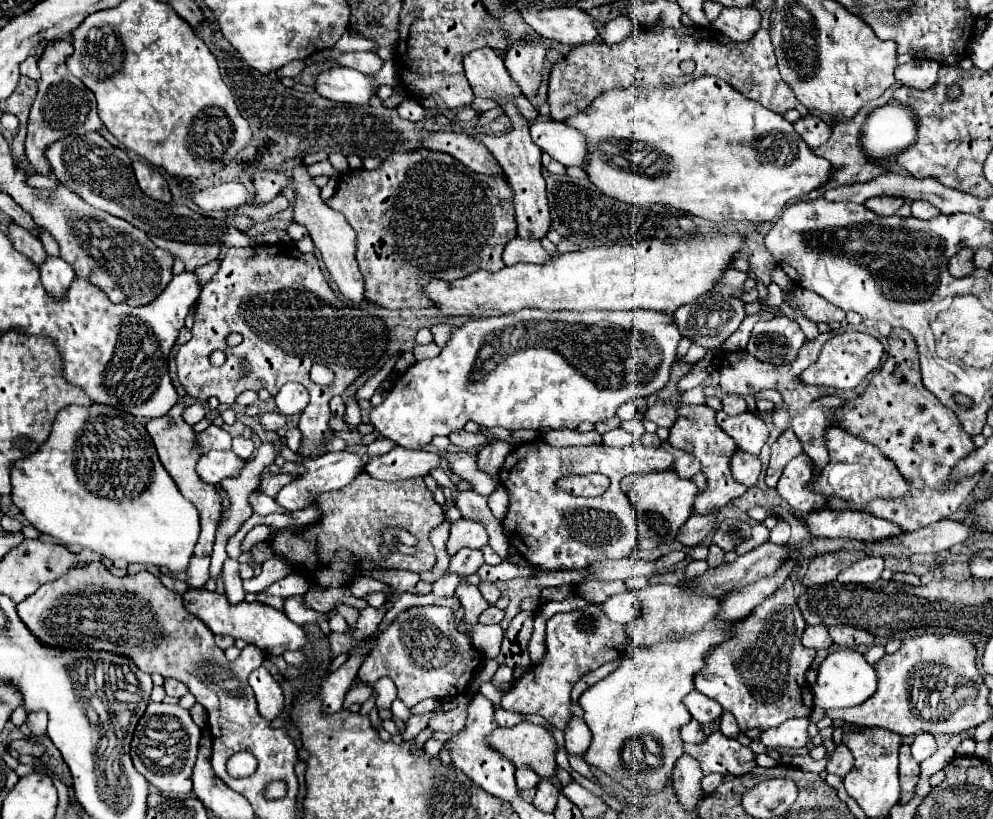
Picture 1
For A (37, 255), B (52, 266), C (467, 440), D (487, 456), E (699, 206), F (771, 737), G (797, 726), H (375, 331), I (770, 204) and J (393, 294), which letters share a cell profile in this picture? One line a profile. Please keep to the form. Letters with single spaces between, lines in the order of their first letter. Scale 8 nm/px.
A
B
C
D
E I
F G
H
J

